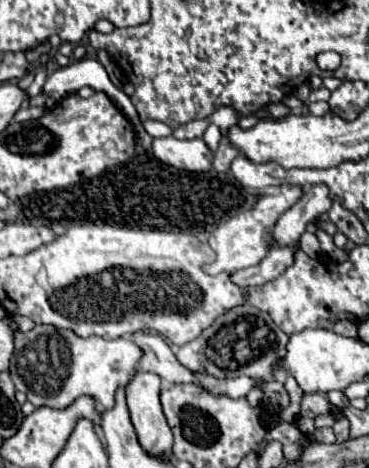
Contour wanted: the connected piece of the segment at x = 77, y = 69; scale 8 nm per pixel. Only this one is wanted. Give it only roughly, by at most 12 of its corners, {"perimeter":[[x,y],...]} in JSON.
{"perimeter":[[79,59],[47,77],[43,95],[63,97],[85,85],[107,93],[134,125],[137,142],[153,138],[131,99],[111,83],[97,59]]}

